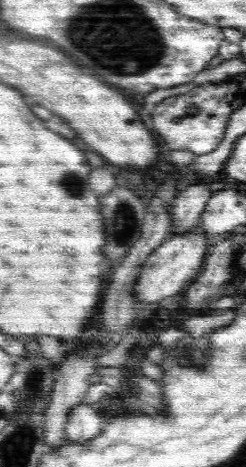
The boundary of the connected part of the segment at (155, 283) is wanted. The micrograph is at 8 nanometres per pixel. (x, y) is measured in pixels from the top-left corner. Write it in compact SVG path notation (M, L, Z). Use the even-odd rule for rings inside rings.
M193 229L169 234L146 259L133 295L144 304L152 304L168 296L181 295L200 272L200 266L205 261L204 256L207 256L206 250L206 238L198 232L193 232Z

